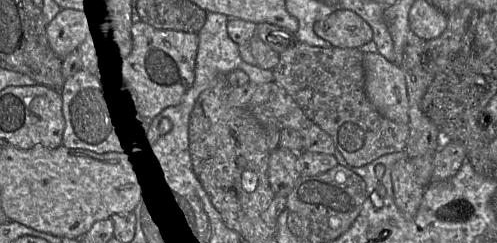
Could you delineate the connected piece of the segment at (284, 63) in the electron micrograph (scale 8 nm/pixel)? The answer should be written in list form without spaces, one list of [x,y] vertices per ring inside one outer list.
[[[298,41],[279,54],[279,62],[272,70],[274,82],[283,87],[306,115],[328,133],[344,159],[352,166],[364,166],[382,155],[405,150],[409,124],[398,123],[381,115],[365,92],[364,53],[357,48],[322,48]]]

